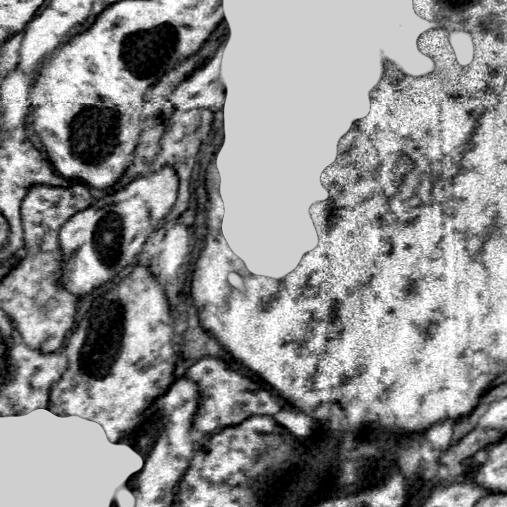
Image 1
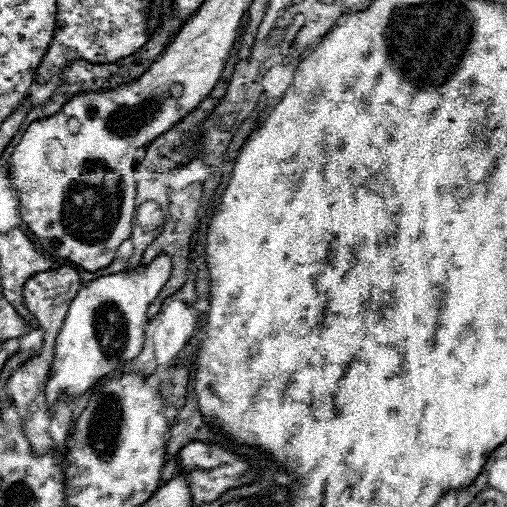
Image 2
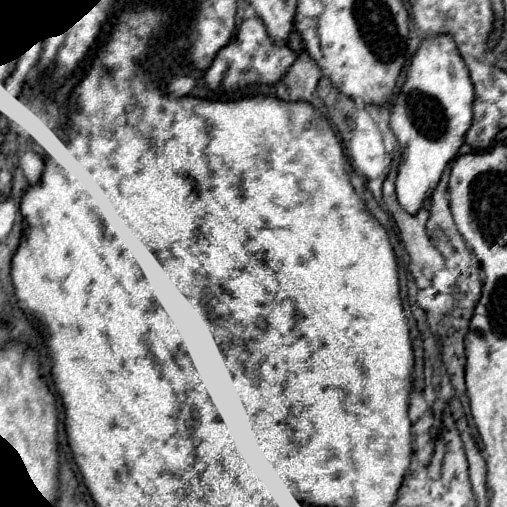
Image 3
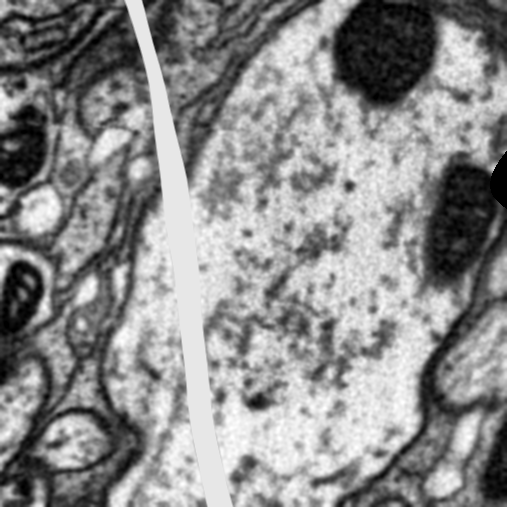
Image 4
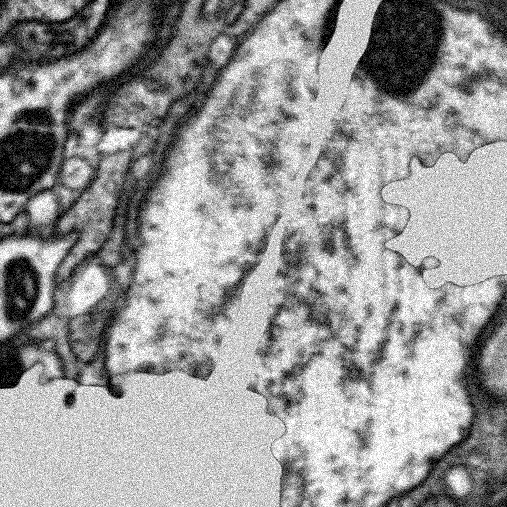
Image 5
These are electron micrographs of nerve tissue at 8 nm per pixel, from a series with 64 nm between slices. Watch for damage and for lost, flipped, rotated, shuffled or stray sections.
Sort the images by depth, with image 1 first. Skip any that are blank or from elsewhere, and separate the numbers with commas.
1, 3, 2, 5, 4

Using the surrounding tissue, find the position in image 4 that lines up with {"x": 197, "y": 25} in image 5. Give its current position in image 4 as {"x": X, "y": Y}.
{"x": 215, "y": 24}

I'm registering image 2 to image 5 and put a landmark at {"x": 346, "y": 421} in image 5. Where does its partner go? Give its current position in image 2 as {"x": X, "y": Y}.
{"x": 395, "y": 430}

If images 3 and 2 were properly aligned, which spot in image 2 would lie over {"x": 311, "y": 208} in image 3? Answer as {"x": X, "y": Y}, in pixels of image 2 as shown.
{"x": 257, "y": 306}

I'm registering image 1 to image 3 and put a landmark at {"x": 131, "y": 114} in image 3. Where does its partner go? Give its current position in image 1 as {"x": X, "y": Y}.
{"x": 339, "y": 427}

